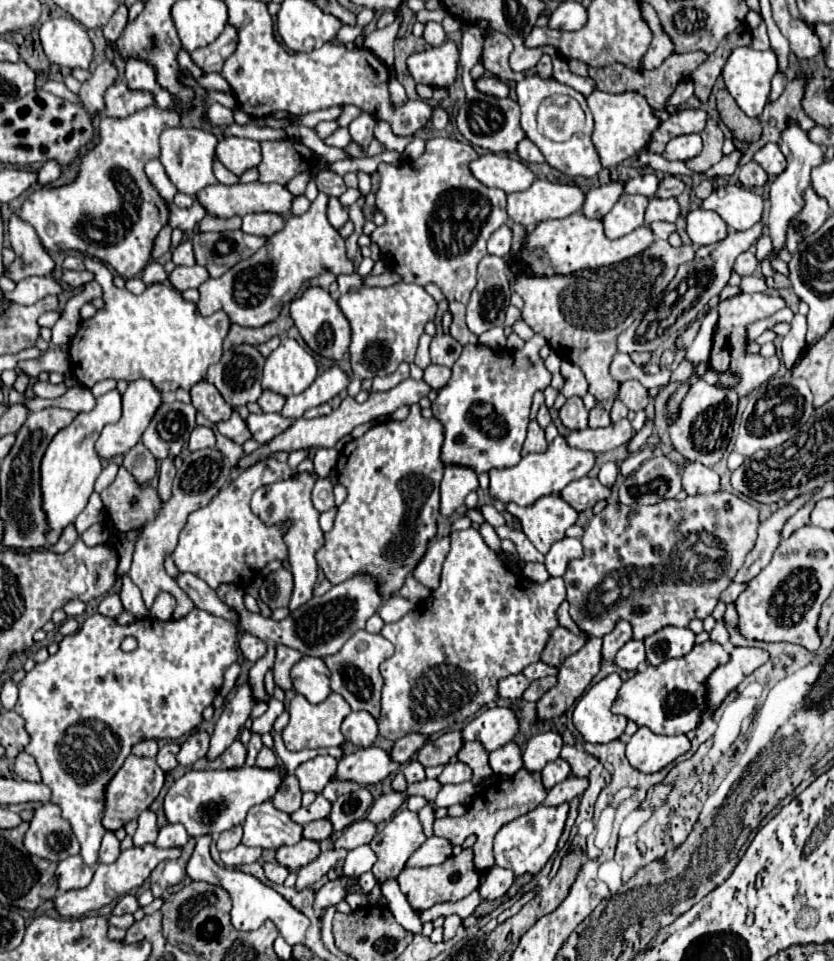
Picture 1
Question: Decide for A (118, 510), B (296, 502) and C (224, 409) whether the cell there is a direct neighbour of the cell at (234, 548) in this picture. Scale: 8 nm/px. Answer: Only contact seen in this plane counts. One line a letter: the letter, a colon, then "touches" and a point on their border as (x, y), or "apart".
A: touches (194, 511)
B: touches (274, 524)
C: apart

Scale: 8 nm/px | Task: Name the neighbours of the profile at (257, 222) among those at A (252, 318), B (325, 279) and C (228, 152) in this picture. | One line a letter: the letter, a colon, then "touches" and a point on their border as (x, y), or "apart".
A: touches (277, 231)
B: apart
C: apart

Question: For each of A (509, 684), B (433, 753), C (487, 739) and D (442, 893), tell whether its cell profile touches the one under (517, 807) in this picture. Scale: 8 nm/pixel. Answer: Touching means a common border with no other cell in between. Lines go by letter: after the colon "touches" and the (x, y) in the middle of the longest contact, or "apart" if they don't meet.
A: apart
B: apart
C: apart
D: touches (473, 861)

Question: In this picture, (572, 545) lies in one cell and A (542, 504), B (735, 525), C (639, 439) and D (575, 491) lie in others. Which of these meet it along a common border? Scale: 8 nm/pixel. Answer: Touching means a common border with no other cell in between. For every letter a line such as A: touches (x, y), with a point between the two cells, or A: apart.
A: touches (552, 545)
B: touches (576, 558)
C: apart
D: apart

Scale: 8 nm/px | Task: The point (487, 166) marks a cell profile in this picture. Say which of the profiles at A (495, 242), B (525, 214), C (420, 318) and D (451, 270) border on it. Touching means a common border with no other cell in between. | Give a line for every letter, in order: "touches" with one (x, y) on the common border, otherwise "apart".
A: apart
B: touches (521, 191)
C: apart
D: touches (480, 181)

